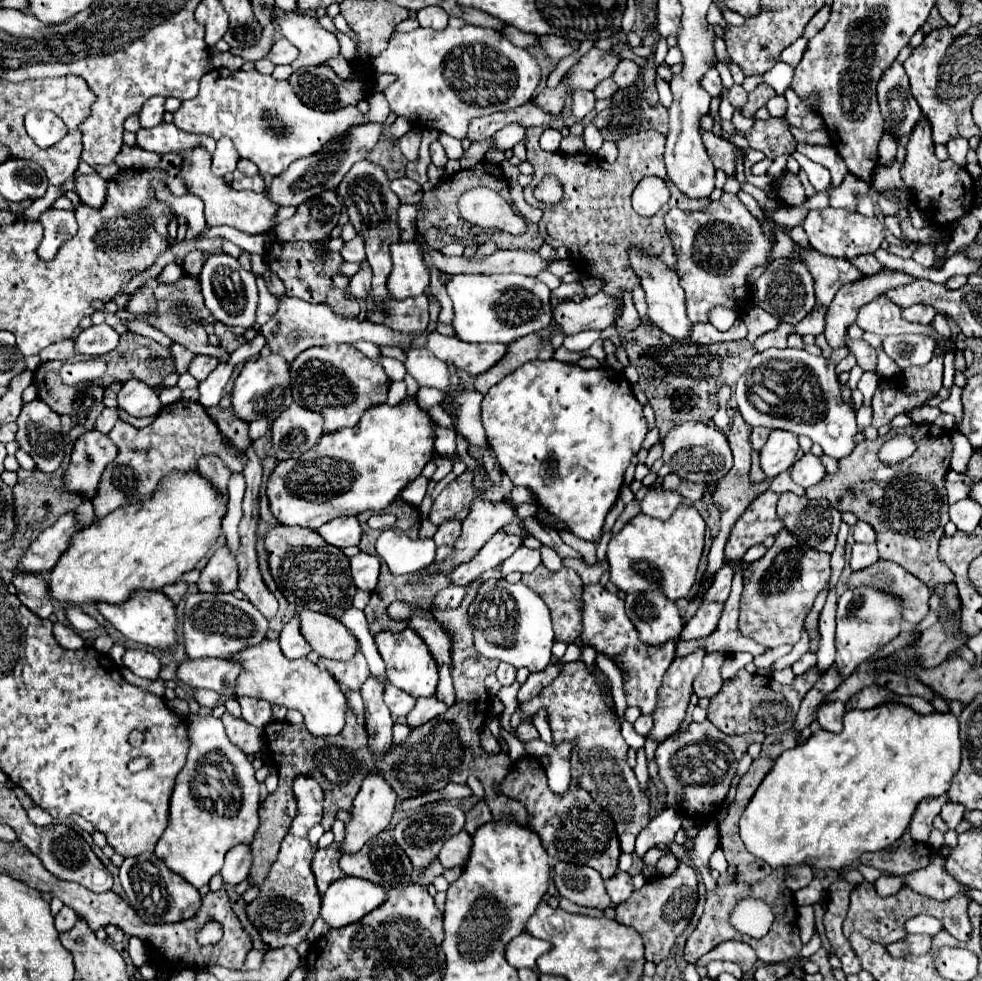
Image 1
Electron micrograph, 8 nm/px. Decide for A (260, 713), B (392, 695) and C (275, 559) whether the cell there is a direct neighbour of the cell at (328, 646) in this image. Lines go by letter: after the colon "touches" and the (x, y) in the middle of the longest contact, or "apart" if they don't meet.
A: apart
B: apart
C: touches (318, 612)

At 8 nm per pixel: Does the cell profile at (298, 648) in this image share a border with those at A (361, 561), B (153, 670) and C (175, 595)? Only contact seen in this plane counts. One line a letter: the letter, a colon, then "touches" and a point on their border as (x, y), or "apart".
A: apart
B: apart
C: apart

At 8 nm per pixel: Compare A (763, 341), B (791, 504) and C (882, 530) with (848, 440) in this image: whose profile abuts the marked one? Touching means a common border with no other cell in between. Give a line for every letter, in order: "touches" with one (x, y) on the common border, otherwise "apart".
A: touches (772, 348)
B: apart
C: touches (850, 453)

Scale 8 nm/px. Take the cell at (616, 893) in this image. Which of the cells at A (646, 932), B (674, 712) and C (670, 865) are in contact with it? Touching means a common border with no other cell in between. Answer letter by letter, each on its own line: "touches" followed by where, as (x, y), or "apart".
A: touches (626, 899)
B: apart
C: apart

